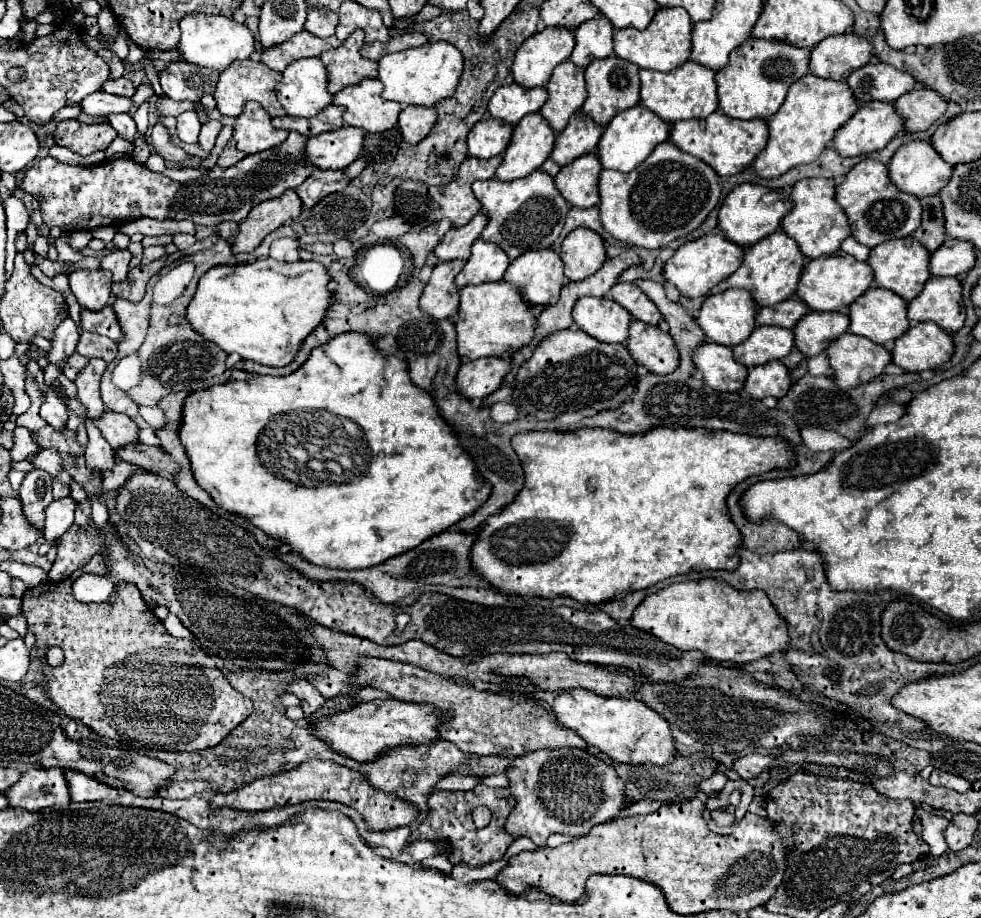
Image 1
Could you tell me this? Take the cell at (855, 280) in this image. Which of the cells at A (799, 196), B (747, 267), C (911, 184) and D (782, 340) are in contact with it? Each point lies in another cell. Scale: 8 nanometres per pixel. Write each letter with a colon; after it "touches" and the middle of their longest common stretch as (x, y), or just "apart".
A: touches (824, 255)
B: touches (800, 277)
C: apart
D: apart

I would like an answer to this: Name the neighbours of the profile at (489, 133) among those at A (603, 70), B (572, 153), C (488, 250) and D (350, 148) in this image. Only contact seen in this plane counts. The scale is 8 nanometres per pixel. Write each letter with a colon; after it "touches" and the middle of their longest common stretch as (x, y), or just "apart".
A: apart
B: apart
C: apart
D: apart

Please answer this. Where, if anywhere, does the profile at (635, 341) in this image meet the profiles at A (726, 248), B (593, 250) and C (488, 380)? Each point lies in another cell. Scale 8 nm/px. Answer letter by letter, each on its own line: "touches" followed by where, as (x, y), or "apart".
A: apart
B: apart
C: apart

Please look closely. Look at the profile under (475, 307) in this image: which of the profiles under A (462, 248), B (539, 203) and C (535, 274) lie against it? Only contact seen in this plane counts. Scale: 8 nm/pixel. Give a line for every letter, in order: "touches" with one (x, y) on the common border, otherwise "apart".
A: apart
B: apart
C: touches (520, 291)

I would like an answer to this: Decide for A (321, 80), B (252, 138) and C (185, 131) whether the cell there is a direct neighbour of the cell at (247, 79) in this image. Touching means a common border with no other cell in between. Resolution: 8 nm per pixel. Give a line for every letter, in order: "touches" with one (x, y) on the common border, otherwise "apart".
A: touches (277, 96)
B: touches (259, 103)
C: apart

